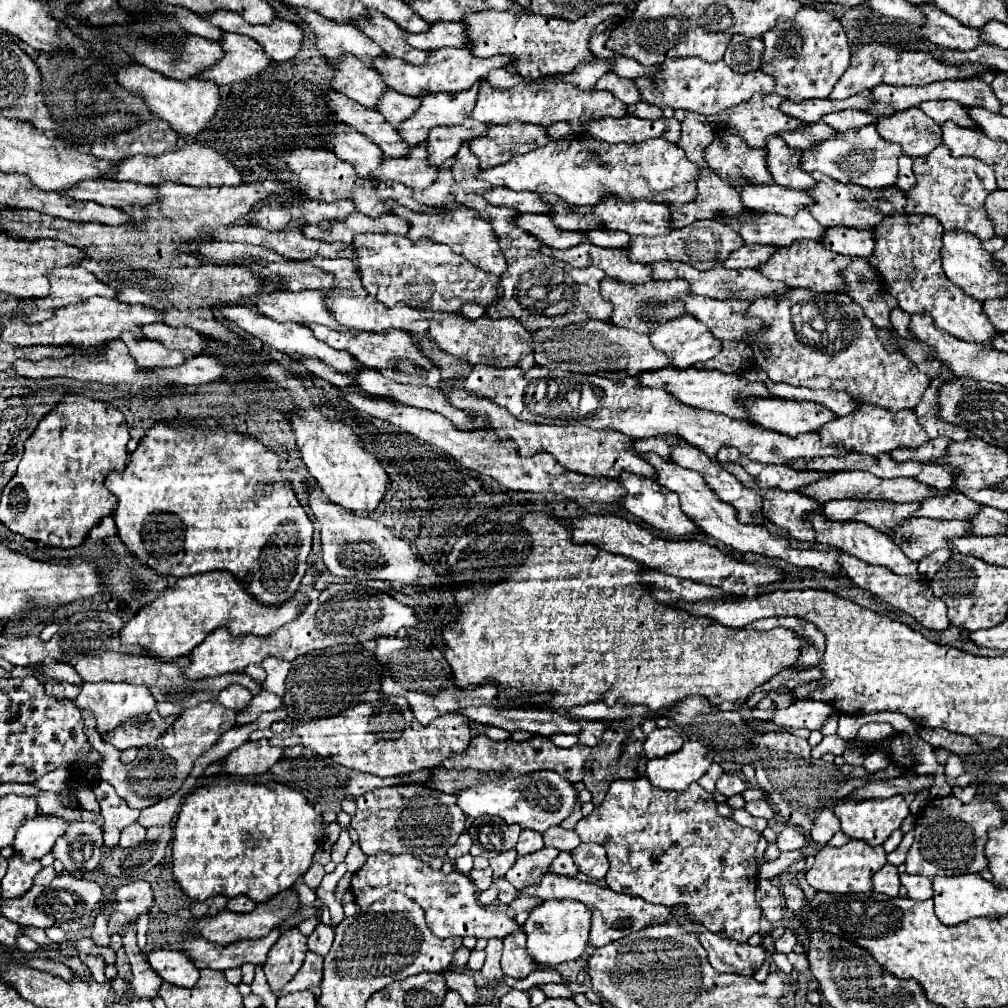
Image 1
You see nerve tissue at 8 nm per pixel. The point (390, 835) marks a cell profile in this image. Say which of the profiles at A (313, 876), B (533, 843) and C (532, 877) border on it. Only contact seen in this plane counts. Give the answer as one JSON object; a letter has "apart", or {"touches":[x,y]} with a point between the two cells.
{"A":"apart","B":"apart","C":"apart"}

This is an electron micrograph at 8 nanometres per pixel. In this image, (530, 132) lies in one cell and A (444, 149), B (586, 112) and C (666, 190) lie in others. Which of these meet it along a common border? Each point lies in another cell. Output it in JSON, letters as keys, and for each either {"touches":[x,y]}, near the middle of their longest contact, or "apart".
{"A":{"touches":[480,136]},"B":{"touches":[516,120]},"C":{"touches":[515,154]}}

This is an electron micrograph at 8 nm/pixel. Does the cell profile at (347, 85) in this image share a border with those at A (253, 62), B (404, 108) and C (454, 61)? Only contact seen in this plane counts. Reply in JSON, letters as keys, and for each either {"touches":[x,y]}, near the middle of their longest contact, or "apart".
{"A":"apart","B":{"touches":[379,99]},"C":{"touches":[380,77]}}

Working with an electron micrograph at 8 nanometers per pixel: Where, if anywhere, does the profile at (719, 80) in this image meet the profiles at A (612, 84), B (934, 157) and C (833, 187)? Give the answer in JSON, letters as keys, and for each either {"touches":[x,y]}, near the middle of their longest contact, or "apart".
{"A":{"touches":[637,88]},"B":"apart","C":"apart"}

